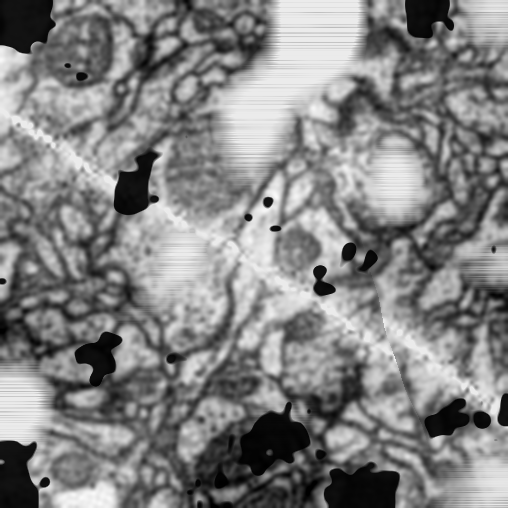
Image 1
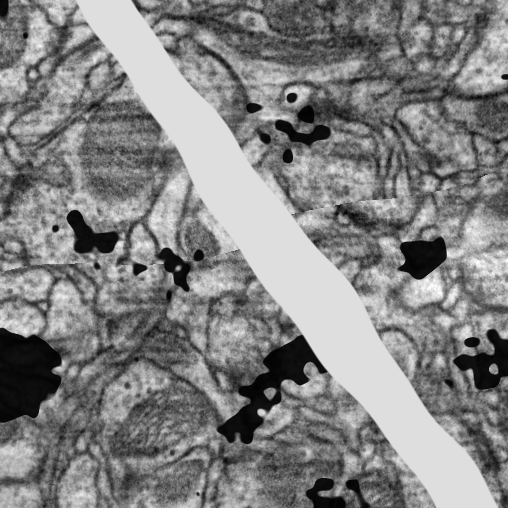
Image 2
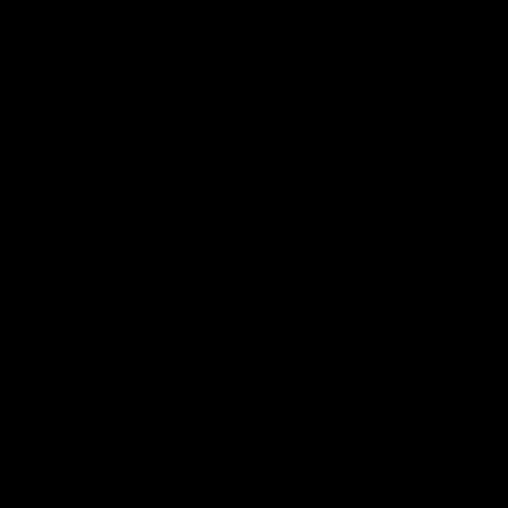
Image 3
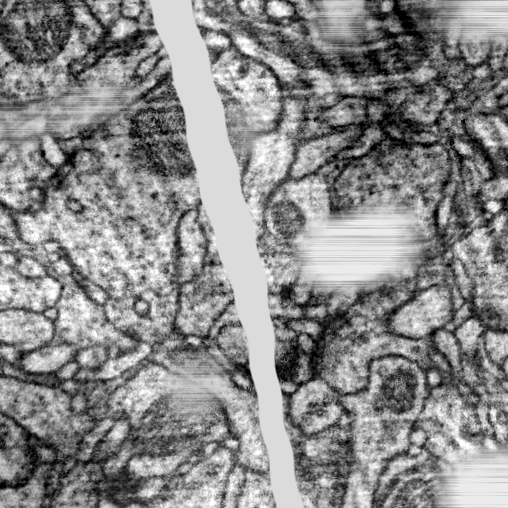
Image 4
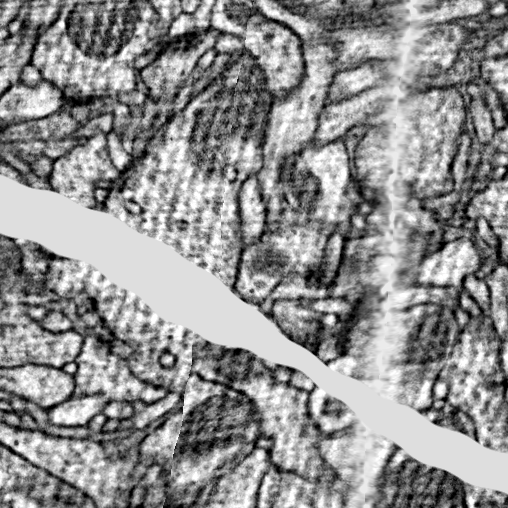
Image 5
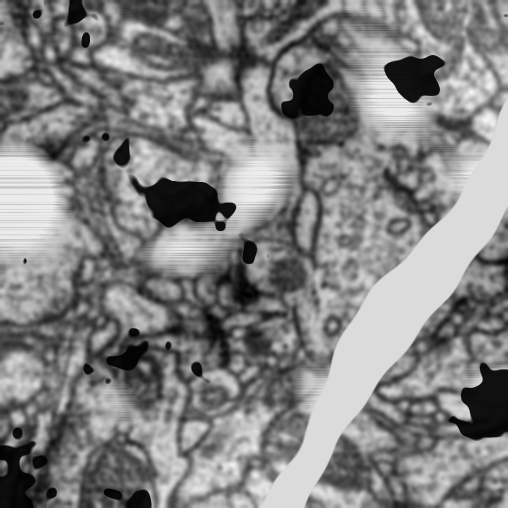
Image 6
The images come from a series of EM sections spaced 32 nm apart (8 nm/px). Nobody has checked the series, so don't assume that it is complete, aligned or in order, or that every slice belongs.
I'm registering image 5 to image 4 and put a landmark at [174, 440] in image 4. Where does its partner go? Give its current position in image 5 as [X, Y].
[209, 445]

